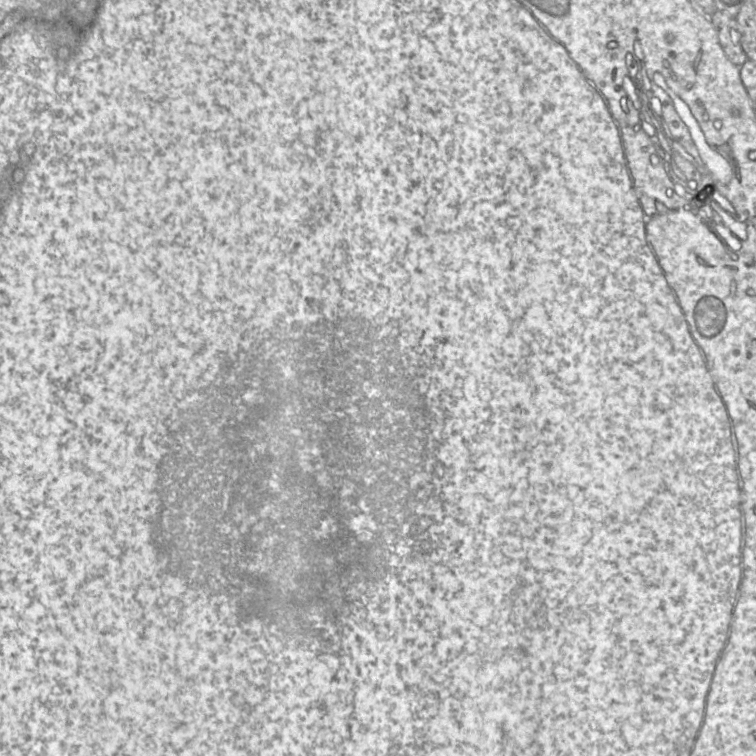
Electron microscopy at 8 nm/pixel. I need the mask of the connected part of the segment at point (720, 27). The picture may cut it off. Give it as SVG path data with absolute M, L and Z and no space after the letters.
M716 10L709 18L728 59L739 67L743 65L748 57L741 47L741 32L735 18L721 10Z

